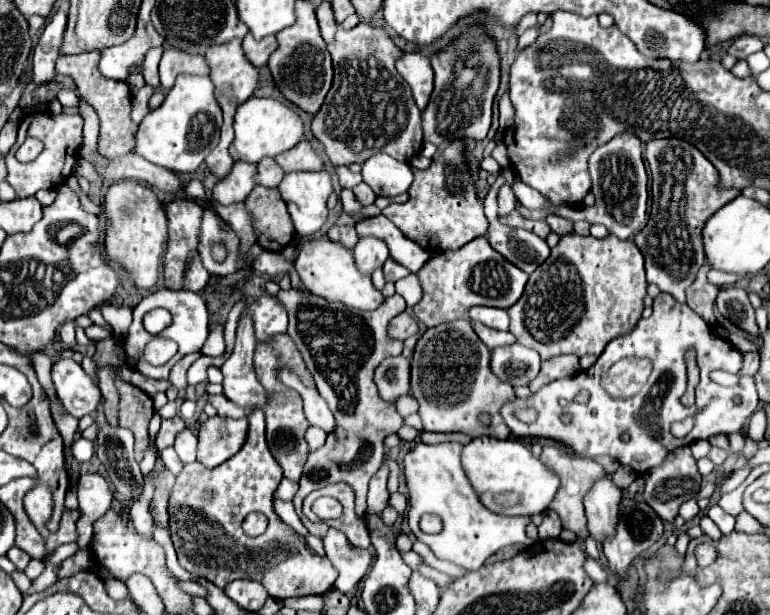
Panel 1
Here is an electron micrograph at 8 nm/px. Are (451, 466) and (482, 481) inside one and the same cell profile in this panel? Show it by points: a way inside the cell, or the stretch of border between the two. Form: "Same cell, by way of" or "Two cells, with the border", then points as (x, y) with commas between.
Two cells, with the border (464, 445), (461, 458), (463, 470), (471, 481), (475, 492), (477, 492), (479, 500), (491, 512), (497, 514), (531, 517)

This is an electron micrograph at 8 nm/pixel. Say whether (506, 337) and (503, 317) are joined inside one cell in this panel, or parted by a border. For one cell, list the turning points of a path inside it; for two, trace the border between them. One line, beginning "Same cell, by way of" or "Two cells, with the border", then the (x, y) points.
Two cells, with the border (466, 316), (471, 317), (473, 320), (481, 321), (483, 324), (485, 324), (485, 326), (488, 326), (489, 328), (494, 328), (495, 330), (509, 331)

